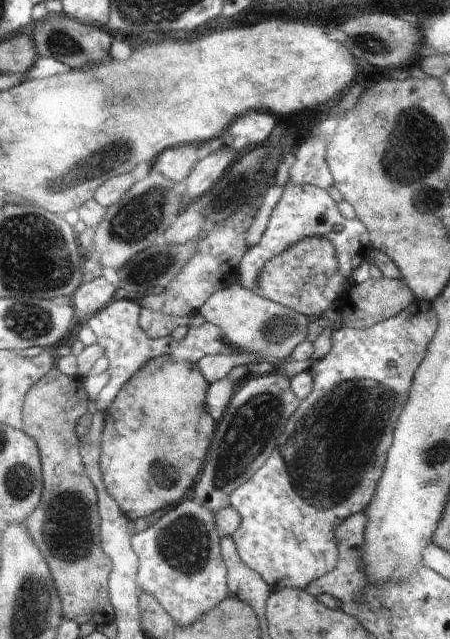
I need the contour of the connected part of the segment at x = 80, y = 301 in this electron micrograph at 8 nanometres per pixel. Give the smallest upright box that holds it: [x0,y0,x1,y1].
[71,277,117,315]

